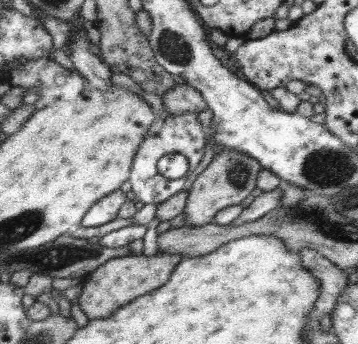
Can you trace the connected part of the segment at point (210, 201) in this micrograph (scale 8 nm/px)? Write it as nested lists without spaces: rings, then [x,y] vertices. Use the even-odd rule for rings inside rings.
[[[221,151],[215,154],[211,164],[199,174],[193,187],[188,192],[184,210],[186,225],[201,227],[209,225],[219,210],[229,206],[241,205],[256,188],[256,179],[262,167],[247,155],[234,151]]]

